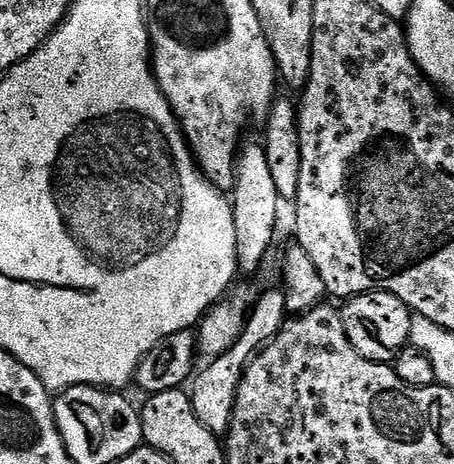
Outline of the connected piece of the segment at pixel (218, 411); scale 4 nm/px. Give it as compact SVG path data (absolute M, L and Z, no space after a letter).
M276 287L276 289L266 290L257 301L255 299L254 304L251 306L244 333L237 339L237 342L224 354L211 358L207 362L208 366L204 370L201 368L195 374L194 384L190 389L192 406L200 422L209 431L217 435L227 434L232 422L236 392L246 367L252 362L252 358L260 352L261 348L278 335L278 331L283 327L288 316L288 304L284 298L283 288Z

